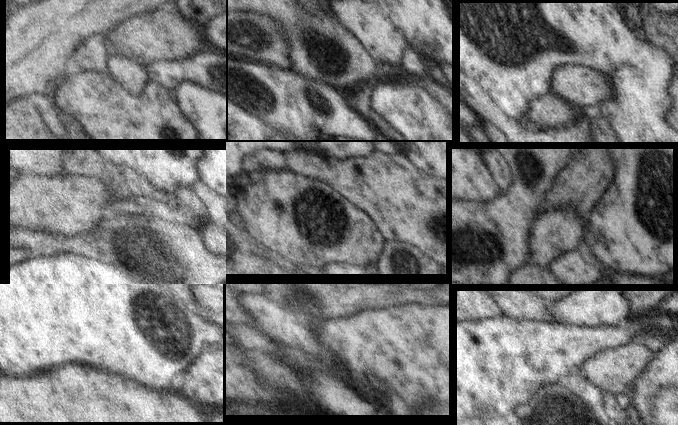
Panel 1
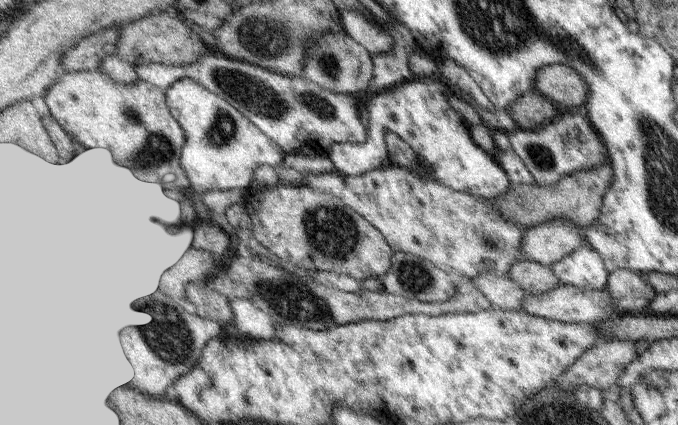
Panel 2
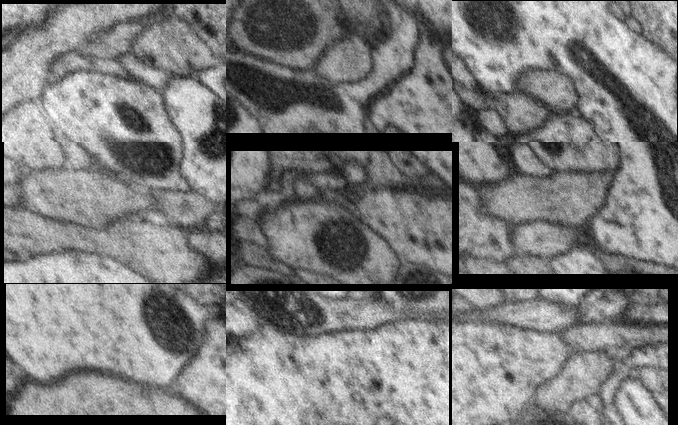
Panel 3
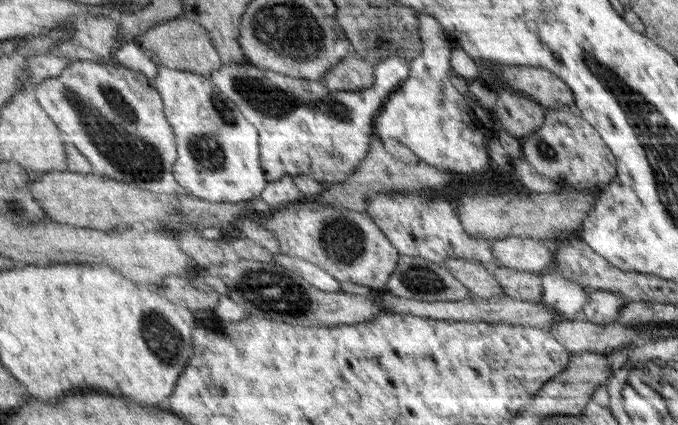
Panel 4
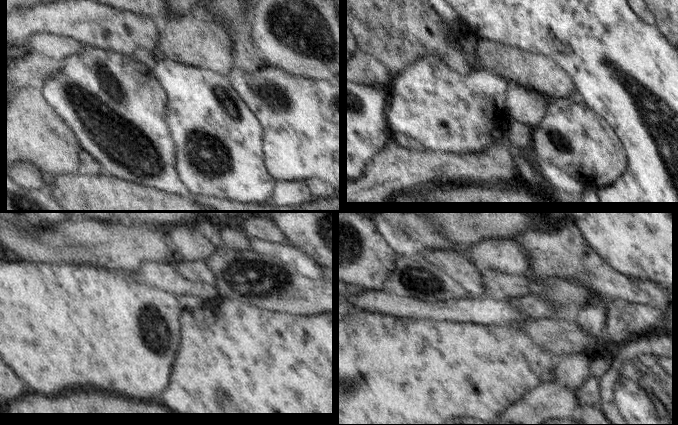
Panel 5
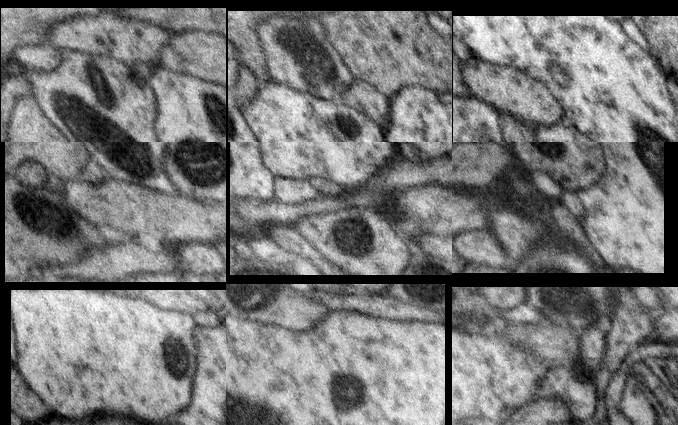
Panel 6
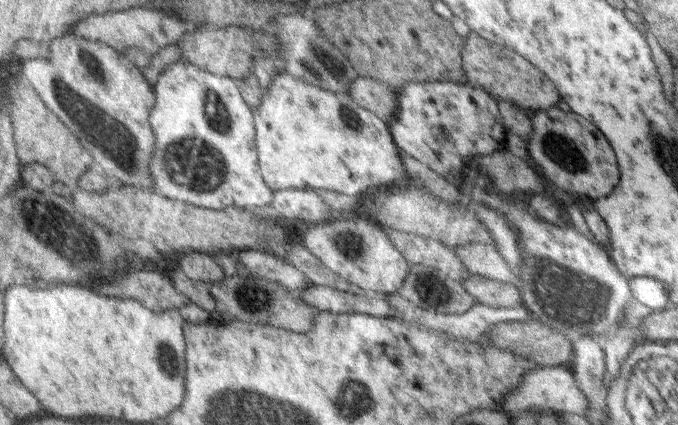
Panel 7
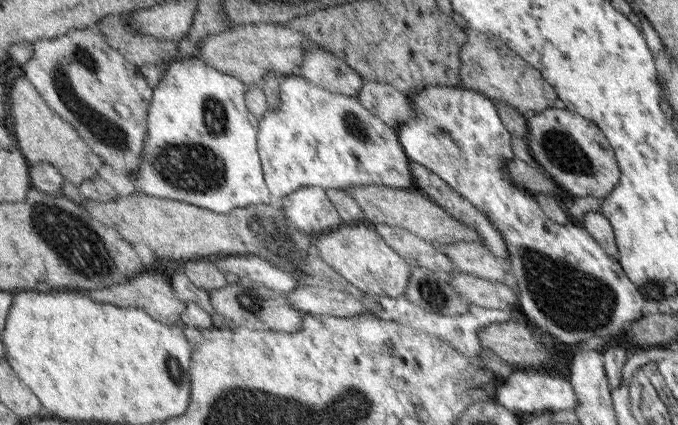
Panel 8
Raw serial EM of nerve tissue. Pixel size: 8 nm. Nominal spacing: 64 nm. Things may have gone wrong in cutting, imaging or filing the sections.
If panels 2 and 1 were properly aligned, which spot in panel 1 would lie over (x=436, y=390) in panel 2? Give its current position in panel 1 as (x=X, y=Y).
(x=433, y=380)

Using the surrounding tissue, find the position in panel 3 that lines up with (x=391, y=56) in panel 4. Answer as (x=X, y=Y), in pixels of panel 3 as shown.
(x=390, y=47)

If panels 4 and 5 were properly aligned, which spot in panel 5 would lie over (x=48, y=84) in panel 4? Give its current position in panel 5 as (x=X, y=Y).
(x=54, y=81)

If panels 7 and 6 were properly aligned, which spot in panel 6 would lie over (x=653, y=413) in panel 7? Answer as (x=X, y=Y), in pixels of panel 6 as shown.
(x=653, y=416)

